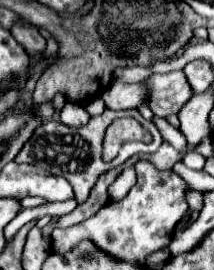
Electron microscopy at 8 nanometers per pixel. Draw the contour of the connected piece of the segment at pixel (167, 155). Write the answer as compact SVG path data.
M162 143L160 145L160 149L156 151L156 153L152 153L152 155L140 155L140 159L146 159L146 161L150 161L150 163L154 163L154 167L158 167L158 169L172 169L180 159L182 159L182 155L170 145L170 143Z

